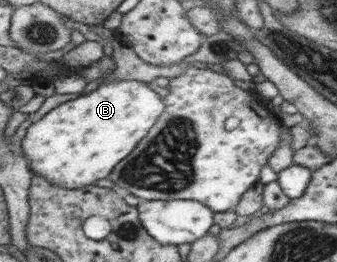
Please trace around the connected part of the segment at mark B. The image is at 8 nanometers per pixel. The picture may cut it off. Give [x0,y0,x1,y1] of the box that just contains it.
[20,81,163,189]

